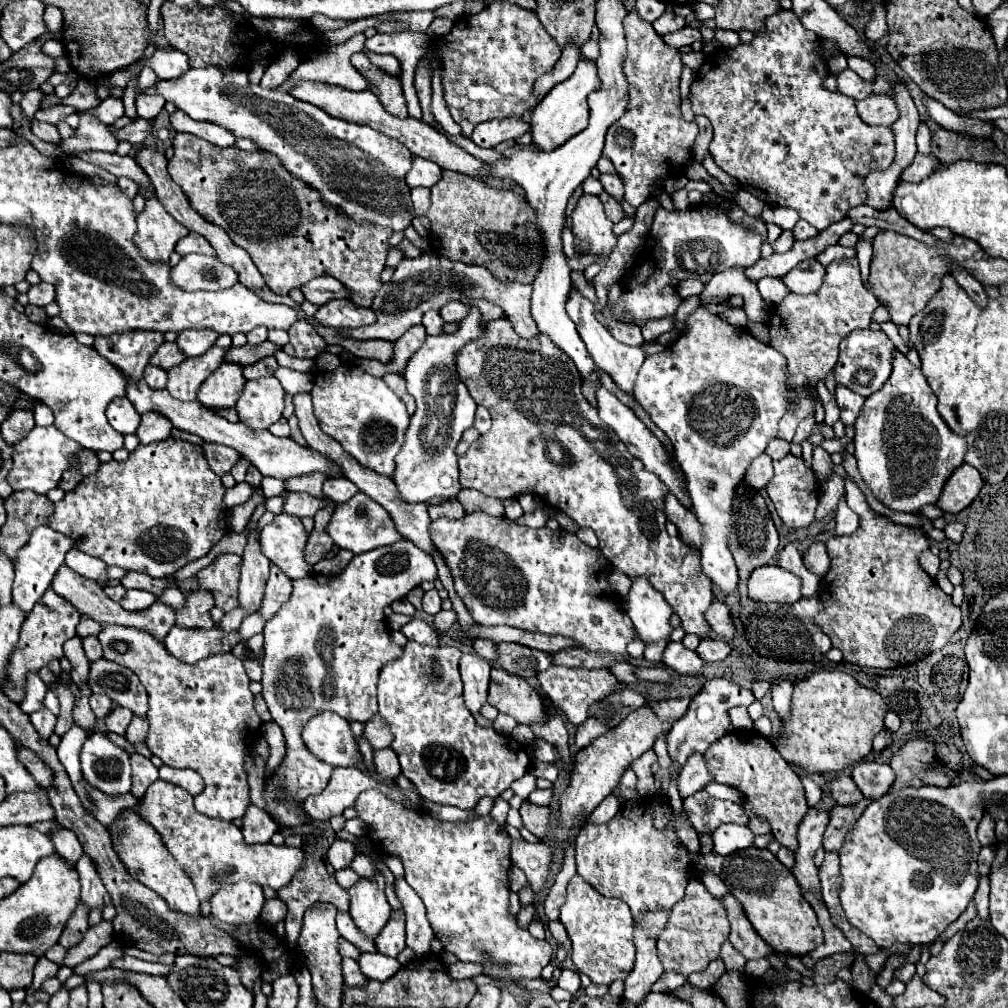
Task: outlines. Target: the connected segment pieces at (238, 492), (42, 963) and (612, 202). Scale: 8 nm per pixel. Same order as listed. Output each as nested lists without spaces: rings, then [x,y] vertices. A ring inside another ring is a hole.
[[[247,482],[235,484],[231,490],[227,490],[227,492],[225,492],[225,498],[223,498],[225,508],[227,508],[227,510],[231,510],[233,506],[247,502],[247,500],[251,498],[251,492],[253,492],[253,490],[251,490],[251,486],[249,486]]]
[[[41,956],[39,962],[35,964],[35,978],[33,978],[33,984],[27,989],[27,994],[35,994],[47,978],[51,978],[51,976],[57,974],[57,970],[59,970],[57,964],[53,964],[53,962],[47,960],[45,956]]]
[[[601,192],[599,194],[599,200],[603,202],[603,206],[605,206],[605,212],[607,212],[607,216],[613,220],[613,222],[619,222],[621,218],[623,218],[623,208],[621,208],[621,204],[613,198],[613,196],[609,196],[607,192]]]

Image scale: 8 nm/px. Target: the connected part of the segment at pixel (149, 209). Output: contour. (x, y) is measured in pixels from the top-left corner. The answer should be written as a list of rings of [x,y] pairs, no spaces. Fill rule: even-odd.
[[[149,194],[145,210],[137,216],[137,248],[141,256],[151,262],[165,262],[173,252],[179,238],[187,236],[189,230],[183,228],[161,204],[161,200]]]

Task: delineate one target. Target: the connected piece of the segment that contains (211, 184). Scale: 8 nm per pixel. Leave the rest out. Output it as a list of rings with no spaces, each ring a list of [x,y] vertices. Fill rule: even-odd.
[[[175,134],[173,148],[175,156],[169,160],[169,176],[181,186],[191,206],[207,222],[221,226],[237,246],[249,252],[253,264],[275,294],[287,294],[291,288],[297,288],[311,278],[329,274],[337,278],[347,290],[351,290],[347,300],[357,306],[371,308],[375,294],[383,286],[381,272],[385,268],[389,250],[387,242],[393,236],[391,228],[359,224],[357,220],[335,212],[335,208],[327,208],[327,204],[319,200],[319,192],[315,192],[315,188],[303,184],[303,180],[283,170],[283,164],[279,164],[269,152],[245,152],[237,146],[219,148],[193,134]]]

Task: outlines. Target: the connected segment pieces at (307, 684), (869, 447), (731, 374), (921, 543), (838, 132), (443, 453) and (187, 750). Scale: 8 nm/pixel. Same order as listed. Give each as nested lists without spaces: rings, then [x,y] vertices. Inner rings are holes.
[[[403,538],[395,544],[353,556],[349,566],[337,576],[311,574],[303,580],[293,580],[293,594],[289,602],[285,602],[279,608],[279,612],[265,624],[263,628],[265,660],[263,660],[263,680],[261,680],[263,698],[267,702],[273,720],[281,726],[287,740],[287,754],[283,764],[265,782],[265,800],[269,812],[277,818],[281,826],[301,826],[305,822],[305,816],[303,812],[297,812],[297,808],[289,800],[287,802],[277,800],[275,788],[283,788],[285,794],[291,794],[295,802],[303,802],[307,796],[321,792],[327,786],[333,772],[331,764],[323,764],[323,760],[315,758],[313,752],[307,752],[307,746],[303,744],[301,738],[303,726],[309,722],[311,716],[323,710],[336,712],[350,722],[367,722],[377,714],[375,684],[379,672],[383,664],[395,660],[395,656],[399,658],[403,652],[401,646],[391,642],[391,630],[387,626],[383,610],[395,600],[405,598],[415,586],[421,586],[423,582],[435,578],[437,578],[437,568],[433,558]]]
[[[895,352],[893,372],[885,386],[869,396],[863,404],[863,410],[855,422],[855,458],[857,470],[865,482],[865,486],[873,492],[873,496],[883,502],[893,512],[921,512],[923,506],[935,504],[943,492],[947,478],[953,474],[957,466],[963,464],[967,452],[967,440],[963,436],[951,432],[945,420],[937,412],[937,398],[931,392],[923,372],[915,368],[901,352]]]
[[[697,308],[687,320],[687,332],[683,336],[679,336],[663,352],[647,356],[633,388],[635,400],[649,412],[655,426],[669,436],[675,448],[675,460],[679,460],[679,466],[687,476],[693,512],[705,532],[701,546],[703,574],[709,576],[727,596],[735,594],[739,582],[733,556],[727,548],[733,492],[743,480],[751,460],[765,452],[769,440],[777,438],[777,422],[795,400],[795,394],[791,394],[785,384],[783,370],[785,358],[773,346],[757,342],[747,328],[731,326],[715,314]]]
[[[853,478],[845,480],[845,492],[849,508],[859,516],[859,528],[849,536],[833,536],[827,540],[831,568],[825,578],[821,578],[817,596],[823,600],[825,610],[815,618],[815,624],[831,638],[833,648],[843,652],[843,660],[857,666],[889,668],[899,662],[913,662],[927,650],[943,648],[961,626],[961,610],[919,564],[919,554],[929,548],[925,532],[921,528],[895,524],[875,512]],[[917,642],[925,642],[925,650],[919,650]]]
[[[781,10],[773,16],[767,18],[765,22],[767,30],[755,34],[751,44],[739,44],[735,48],[725,48],[721,46],[721,50],[713,50],[711,54],[705,56],[705,64],[697,70],[695,74],[695,82],[691,84],[691,106],[695,114],[703,114],[709,118],[711,126],[713,126],[713,142],[709,146],[709,152],[713,156],[713,160],[717,162],[717,166],[721,170],[725,170],[729,176],[737,178],[741,188],[753,192],[761,202],[767,202],[771,206],[787,206],[793,208],[801,214],[803,220],[807,220],[811,226],[815,226],[817,230],[825,230],[827,226],[831,226],[833,222],[839,222],[845,218],[845,212],[853,206],[859,206],[865,202],[865,188],[863,188],[863,178],[871,172],[871,170],[881,170],[887,168],[887,164],[891,164],[893,156],[895,156],[895,144],[893,144],[893,132],[889,126],[869,126],[865,124],[855,108],[855,102],[839,92],[831,92],[823,86],[825,80],[825,60],[819,58],[817,54],[817,46],[819,46],[819,38],[815,36],[815,32],[807,32],[801,24],[799,18],[795,16],[795,12],[791,10]]]
[[[471,306],[455,334],[427,336],[419,352],[415,352],[415,356],[411,356],[411,360],[407,362],[403,376],[409,394],[417,402],[417,412],[411,416],[405,444],[395,457],[396,468],[392,476],[399,496],[405,502],[427,502],[433,496],[457,496],[461,490],[457,466],[459,456],[455,448],[461,440],[461,434],[473,424],[477,404],[469,396],[465,384],[457,378],[453,354],[469,340],[475,340],[483,334],[479,320],[479,308]]]
[[[103,624],[99,642],[103,646],[103,656],[113,660],[129,670],[133,670],[141,684],[149,692],[149,734],[147,734],[147,748],[159,756],[171,768],[193,768],[205,780],[203,794],[195,796],[195,808],[201,814],[221,820],[235,820],[245,814],[249,806],[249,786],[247,786],[247,772],[245,772],[245,754],[253,740],[251,734],[251,716],[253,716],[253,694],[249,690],[249,678],[239,658],[233,654],[215,654],[197,664],[183,664],[175,660],[171,652],[165,650],[161,640],[147,632],[139,632],[137,628],[117,626],[117,624]]]

